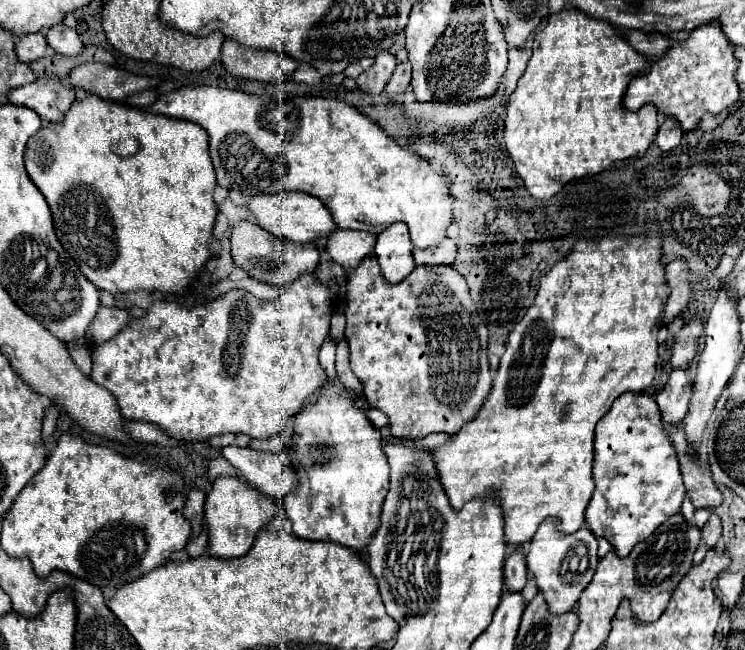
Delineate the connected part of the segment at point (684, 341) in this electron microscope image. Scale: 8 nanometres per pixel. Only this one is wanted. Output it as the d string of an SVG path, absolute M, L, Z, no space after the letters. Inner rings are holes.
M694 314L690 324L692 326L684 326L680 334L676 334L676 340L672 346L672 366L674 368L686 368L692 362L698 338L704 332L704 328L700 326L700 314Z

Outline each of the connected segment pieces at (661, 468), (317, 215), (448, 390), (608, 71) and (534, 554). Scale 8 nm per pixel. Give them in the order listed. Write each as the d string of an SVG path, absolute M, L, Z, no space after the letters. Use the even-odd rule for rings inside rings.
M636 392L622 394L596 426L594 454L596 454L595 490L592 494L592 502L588 504L586 510L586 526L596 536L610 540L616 554L624 556L632 550L632 546L648 538L648 534L652 534L652 530L656 530L656 526L660 526L668 516L678 512L686 494L682 474L678 468L678 458L662 428L660 408L656 400Z
M280 192L280 194L260 194L252 196L248 200L250 212L256 216L256 222L272 232L278 238L296 242L296 244L308 244L316 242L322 236L328 236L330 232L336 230L336 222L328 208L312 194L304 192Z
M374 254L366 256L346 278L346 340L350 344L350 364L352 364L352 372L356 374L356 378L360 378L364 382L364 396L370 402L372 408L382 410L388 418L390 418L390 430L394 438L410 438L410 440L418 440L418 438L426 438L432 432L448 432L448 434L456 434L466 422L474 420L484 404L484 398L488 396L490 388L492 388L492 378L490 378L490 368L488 368L488 358L486 358L486 348L488 348L488 330L482 322L476 322L476 308L472 304L472 298L468 294L468 286L466 280L452 268L452 266L416 266L414 272L410 272L402 282L398 284L390 284L386 282L386 278L380 272L380 264L376 260Z
M578 8L552 14L546 26L534 36L532 58L510 96L504 122L504 144L534 198L552 198L566 182L582 176L600 174L616 160L644 154L658 130L658 110L646 104L636 112L624 108L624 92L636 74L648 72L652 62L636 52L612 24L586 16Z
M546 518L546 520L538 526L534 538L530 540L530 548L528 548L528 554L526 554L528 572L536 578L536 584L538 584L538 588L544 592L546 602L548 602L548 606L550 606L550 610L552 610L554 614L560 614L560 612L564 612L564 610L570 610L570 608L578 606L580 594L582 594L584 586L592 580L592 576L594 576L594 572L596 572L596 564L598 564L598 554L596 554L596 550L598 550L598 540L596 540L596 536L594 536L588 528L580 528L580 530L576 530L574 534L564 534L564 532L558 530L558 526L560 526L560 522L558 522L556 518ZM578 542L582 542L582 544L588 546L590 566L588 566L588 570L586 570L584 574L580 574L580 582L578 582L578 584L568 584L568 582L562 578L562 574L560 574L560 564L562 564L562 560L566 558L568 550L574 548Z

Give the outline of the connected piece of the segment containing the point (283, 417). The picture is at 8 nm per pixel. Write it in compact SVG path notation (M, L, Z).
M306 274L300 282L288 284L280 298L276 302L264 302L258 300L256 296L252 296L246 290L230 290L222 296L218 296L216 300L208 302L208 304L200 304L200 306L184 306L180 302L168 302L168 300L160 300L154 302L148 308L148 314L142 318L132 318L114 338L110 338L108 342L102 344L94 344L90 348L90 358L92 358L92 380L100 386L104 386L116 400L118 400L118 408L122 412L122 416L126 420L140 420L140 422L148 422L154 424L158 428L162 428L168 436L176 438L176 440L190 440L190 442L208 442L212 436L216 434L226 434L226 432L236 432L236 434L246 434L250 438L270 438L274 434L280 432L280 428L298 412L298 408L302 406L302 402L306 400L308 394L312 394L316 390L316 386L320 386L320 382L324 380L324 370L318 362L318 350L320 344L324 342L326 334L328 334L328 326L330 326L330 312L332 312L332 304L328 298L328 292L322 284L318 284L318 280L314 278L314 274Z

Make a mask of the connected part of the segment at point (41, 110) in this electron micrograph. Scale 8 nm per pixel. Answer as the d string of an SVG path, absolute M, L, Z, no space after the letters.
M42 76L32 84L8 92L8 100L12 104L32 108L46 122L62 122L74 98L76 90L72 86L64 86L64 82L56 76Z

